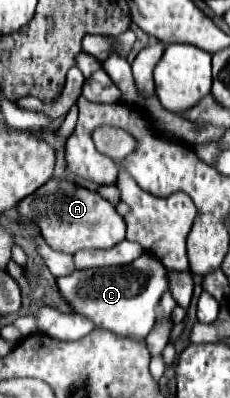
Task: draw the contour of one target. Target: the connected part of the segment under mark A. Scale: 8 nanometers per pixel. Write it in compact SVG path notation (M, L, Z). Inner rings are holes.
M50 179L18 205L20 215L32 217L42 237L54 251L76 253L80 249L110 249L126 239L126 221L100 193L74 185L66 179Z

